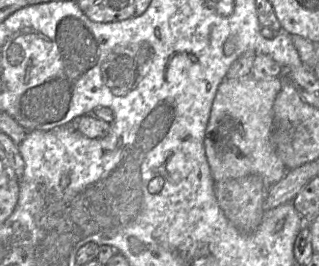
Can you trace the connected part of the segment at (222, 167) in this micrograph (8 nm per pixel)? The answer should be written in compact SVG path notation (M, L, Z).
M284 73L263 80L252 76L225 78L219 85L204 138L205 154L215 182L258 175L269 187L285 176L288 168L278 156L273 141L273 105L282 88L283 77Z

